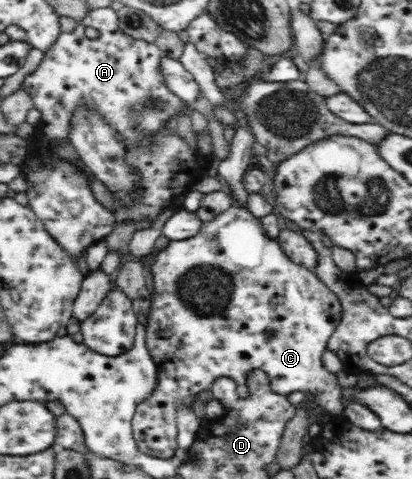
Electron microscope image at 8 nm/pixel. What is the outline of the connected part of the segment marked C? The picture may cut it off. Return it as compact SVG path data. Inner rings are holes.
M234 206L228 208L226 212L218 214L214 220L204 221L201 226L201 232L196 236L187 240L170 241L170 244L156 256L154 267L152 267L152 280L154 281L154 293L151 294L151 310L148 320L150 322L150 330L146 334L147 348L151 353L152 360L158 365L158 384L148 396L147 400L140 403L132 420L133 437L139 446L142 453L146 453L150 457L172 457L177 450L177 420L176 412L180 405L187 405L190 407L193 398L203 390L211 390L212 384L216 379L230 378L236 383L237 393L240 398L249 396L248 386L246 385L246 376L250 370L263 370L268 375L271 389L276 394L287 396L292 392L300 391L305 395L311 394L313 400L317 402L324 412L339 416L344 410L344 403L342 403L342 386L336 378L334 373L329 372L324 365L322 365L322 353L327 350L328 339L331 338L332 333L336 330L338 323L341 320L341 303L324 283L319 279L315 273L307 269L305 266L296 264L293 260L288 258L284 253L283 246L280 242L270 240L267 230L263 227L260 218L255 214L250 213L246 208Z

